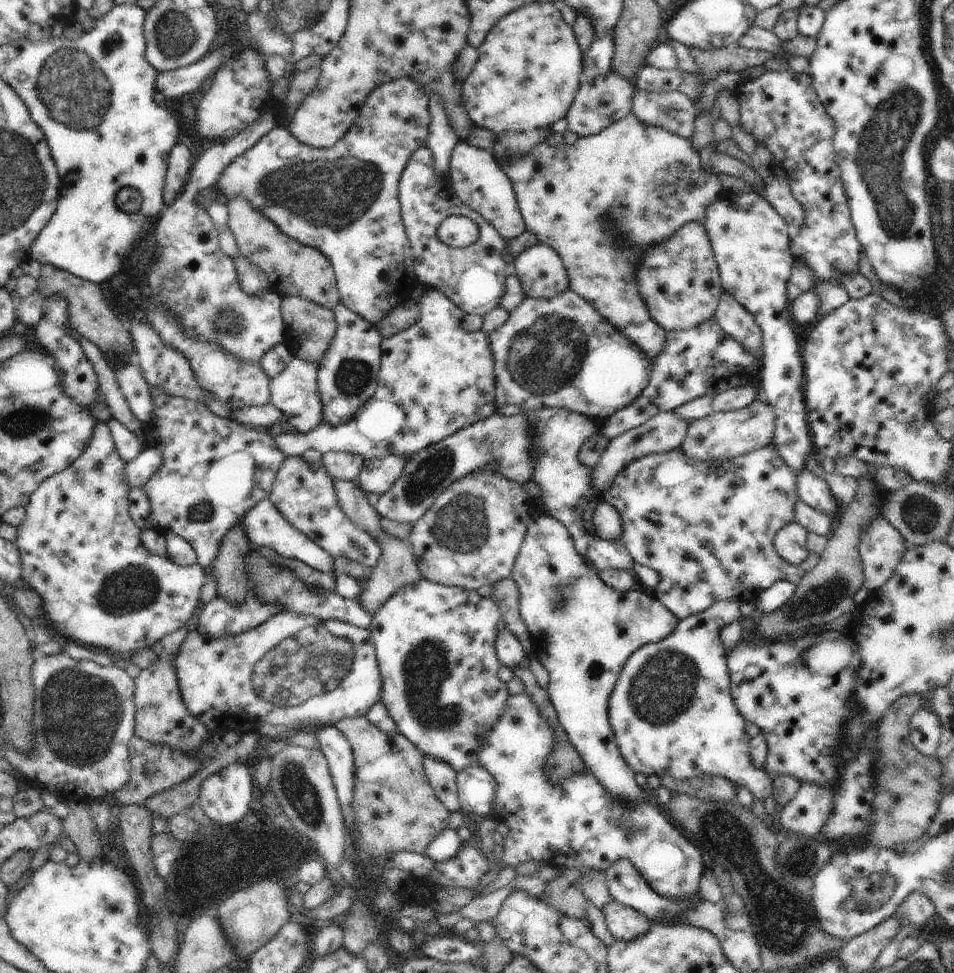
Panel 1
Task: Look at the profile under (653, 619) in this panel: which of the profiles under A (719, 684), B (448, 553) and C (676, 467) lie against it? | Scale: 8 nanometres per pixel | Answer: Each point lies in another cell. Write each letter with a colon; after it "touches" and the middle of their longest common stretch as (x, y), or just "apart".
A: touches (613, 689)
B: touches (519, 547)
C: touches (667, 608)

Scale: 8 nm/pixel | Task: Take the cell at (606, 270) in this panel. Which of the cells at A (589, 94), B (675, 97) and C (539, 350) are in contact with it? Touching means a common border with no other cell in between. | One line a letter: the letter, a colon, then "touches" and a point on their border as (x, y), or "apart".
A: touches (605, 127)
B: touches (659, 127)
C: touches (611, 324)

